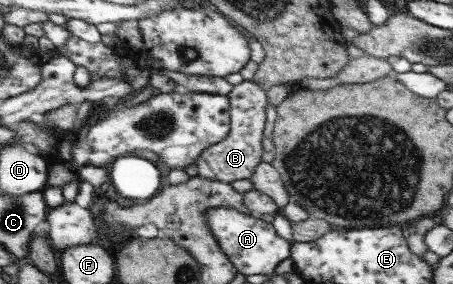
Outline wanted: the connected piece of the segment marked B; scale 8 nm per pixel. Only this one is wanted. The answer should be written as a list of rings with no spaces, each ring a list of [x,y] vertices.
[[[251,80],[236,84],[228,96],[231,103],[230,133],[222,141],[204,149],[195,165],[202,177],[232,183],[238,179],[250,179],[258,164],[262,163],[262,153],[271,149],[266,119],[266,105],[270,103],[267,91]]]

